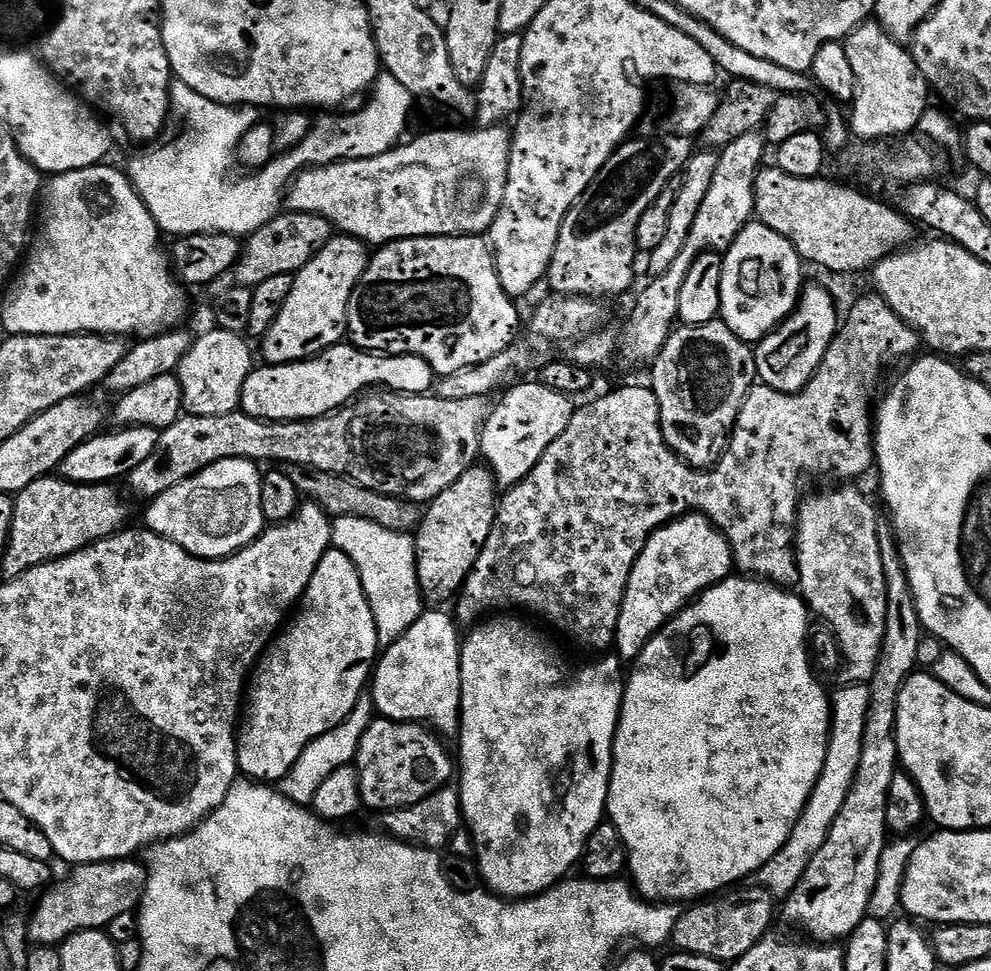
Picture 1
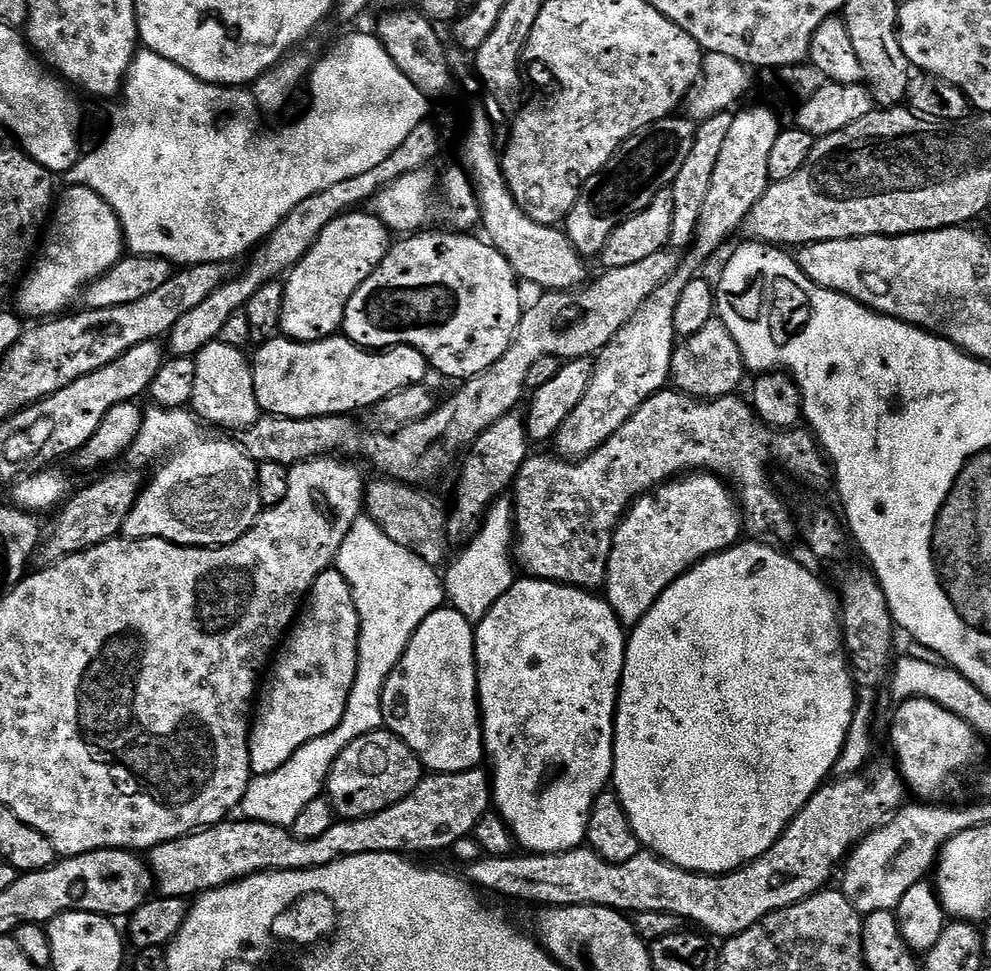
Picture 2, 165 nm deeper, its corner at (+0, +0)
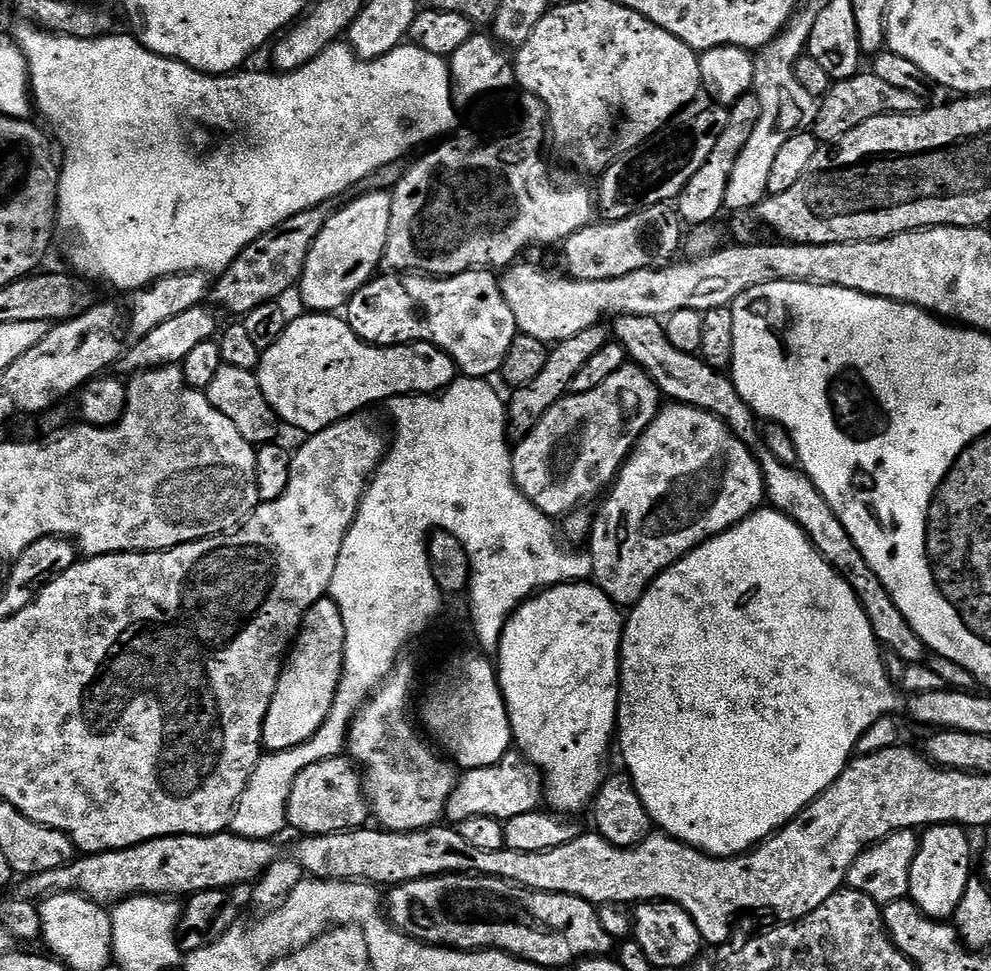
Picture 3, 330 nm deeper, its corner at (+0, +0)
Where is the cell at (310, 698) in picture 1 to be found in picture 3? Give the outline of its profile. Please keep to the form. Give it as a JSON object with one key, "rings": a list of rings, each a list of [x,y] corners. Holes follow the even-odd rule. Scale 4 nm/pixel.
{"rings":[[[330,598],[314,602],[314,606],[306,610],[300,631],[284,658],[278,686],[264,719],[262,744],[268,752],[290,750],[306,742],[320,729],[328,717],[338,682],[344,673],[345,650],[346,628],[342,626],[342,612]]]}

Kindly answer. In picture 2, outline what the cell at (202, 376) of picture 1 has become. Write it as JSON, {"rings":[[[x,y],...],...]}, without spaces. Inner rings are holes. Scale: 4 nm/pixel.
{"rings":[[[217,342],[206,345],[195,356],[197,370],[190,408],[206,423],[217,424],[220,428],[243,430],[260,421],[262,413],[254,394],[254,374],[249,357],[244,355],[239,348]]]}

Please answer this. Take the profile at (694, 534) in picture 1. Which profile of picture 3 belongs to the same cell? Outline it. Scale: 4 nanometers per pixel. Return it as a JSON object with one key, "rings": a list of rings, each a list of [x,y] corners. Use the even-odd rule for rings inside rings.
{"rings":[[[672,402],[667,406],[661,407],[660,411],[656,413],[656,417],[652,419],[652,425],[636,441],[632,455],[624,461],[623,468],[620,469],[614,483],[611,485],[610,491],[603,497],[603,500],[604,505],[601,506],[600,513],[598,511],[595,513],[592,522],[592,535],[590,537],[590,545],[592,544],[590,555],[592,557],[594,583],[597,588],[601,588],[612,599],[613,604],[617,606],[631,606],[639,602],[644,591],[671,564],[678,563],[687,552],[694,551],[705,540],[711,540],[713,536],[728,531],[729,528],[733,528],[735,524],[742,523],[746,517],[751,516],[753,512],[757,511],[765,503],[766,493],[764,491],[764,475],[760,472],[760,463],[757,462],[756,455],[754,455],[747,444],[743,444],[714,414],[703,412],[697,408],[691,408],[685,404]]]}

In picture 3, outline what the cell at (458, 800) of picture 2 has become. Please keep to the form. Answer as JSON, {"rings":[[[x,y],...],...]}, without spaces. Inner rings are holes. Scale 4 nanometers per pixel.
{"rings":[[[510,750],[494,766],[469,768],[457,779],[456,788],[448,799],[446,816],[456,826],[466,818],[475,816],[494,818],[503,822],[518,814],[535,812],[541,804],[541,773],[519,751]]]}

